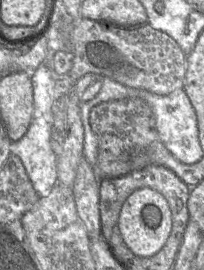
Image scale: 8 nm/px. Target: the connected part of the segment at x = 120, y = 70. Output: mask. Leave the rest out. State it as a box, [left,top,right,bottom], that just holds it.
[67,17,187,95]

